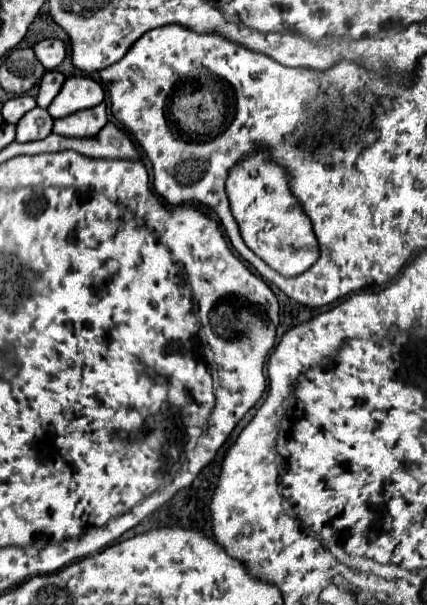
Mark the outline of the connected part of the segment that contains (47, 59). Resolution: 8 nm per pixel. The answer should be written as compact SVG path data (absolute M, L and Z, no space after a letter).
M46 38L34 46L34 52L46 70L54 70L66 58L66 44L58 38Z

